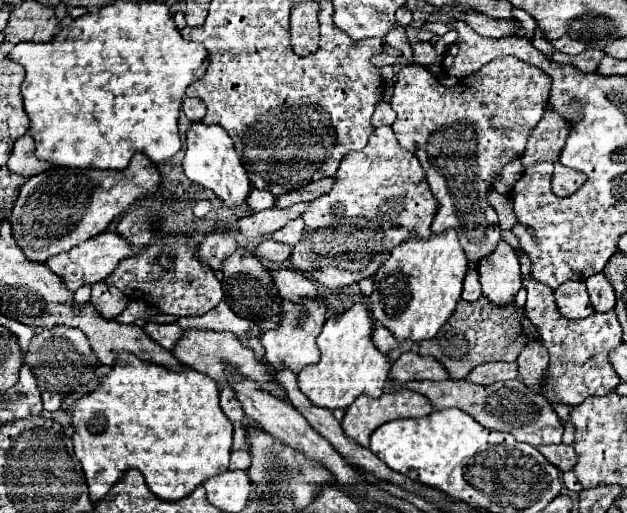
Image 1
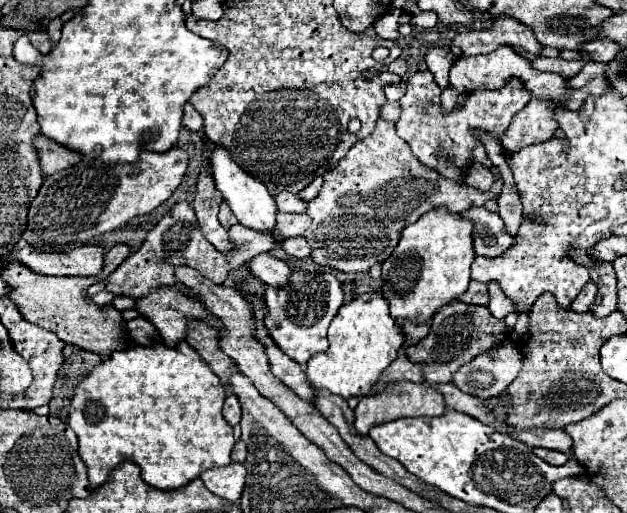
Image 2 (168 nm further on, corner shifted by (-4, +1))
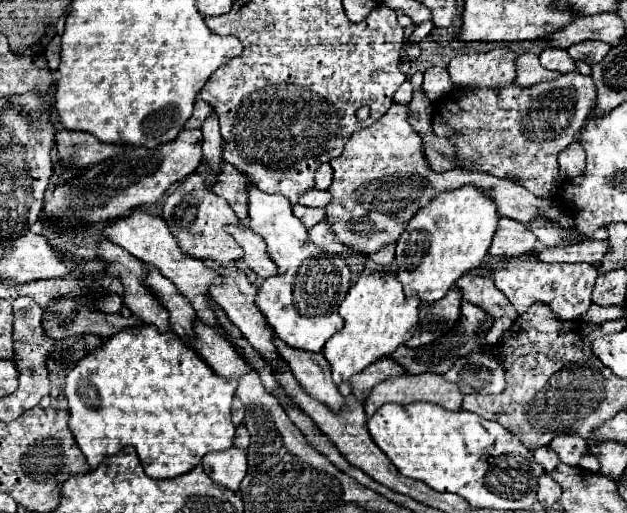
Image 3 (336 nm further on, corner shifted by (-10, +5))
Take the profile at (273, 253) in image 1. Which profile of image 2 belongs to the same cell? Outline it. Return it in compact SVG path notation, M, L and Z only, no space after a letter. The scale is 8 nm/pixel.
M304 236L284 238L284 240L280 242L280 248L282 248L288 256L294 256L294 258L308 258L308 254L310 254L310 248L308 248Z

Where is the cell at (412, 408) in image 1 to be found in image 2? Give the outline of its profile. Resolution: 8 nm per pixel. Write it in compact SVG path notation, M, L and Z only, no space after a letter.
M394 382L386 388L386 392L382 394L370 394L360 398L356 410L354 410L354 426L358 430L358 434L368 436L368 432L374 426L386 424L390 420L398 420L404 416L440 416L446 412L444 406L444 398L440 396L440 392L436 392L430 384L412 384L412 382Z

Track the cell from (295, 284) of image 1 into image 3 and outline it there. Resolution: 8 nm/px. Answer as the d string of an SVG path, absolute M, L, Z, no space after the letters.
M226 226L226 232L234 236L236 244L244 250L244 266L248 266L252 272L256 272L260 278L268 278L274 274L274 262L270 262L270 256L266 254L266 244L258 234L254 234L248 226Z

